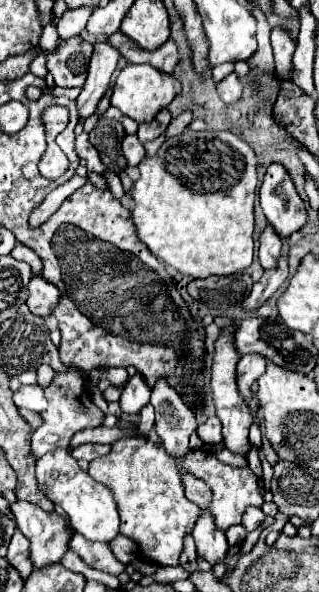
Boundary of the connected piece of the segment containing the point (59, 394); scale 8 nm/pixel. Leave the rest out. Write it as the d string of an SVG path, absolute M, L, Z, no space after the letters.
M69 368L67 372L55 372L53 382L45 388L45 396L49 400L49 408L41 414L43 424L33 432L31 446L33 454L41 458L43 454L55 450L55 448L69 448L69 440L75 432L91 428L91 426L101 426L105 414L91 402L87 390L85 390L85 378L83 372L77 368Z

